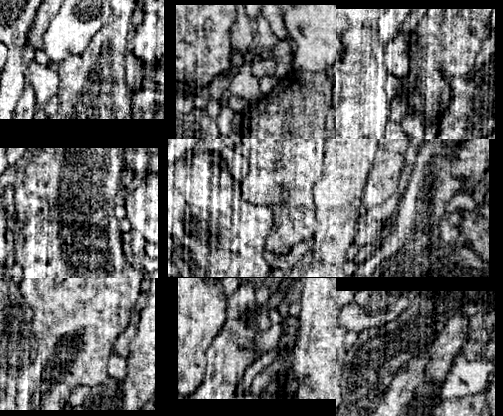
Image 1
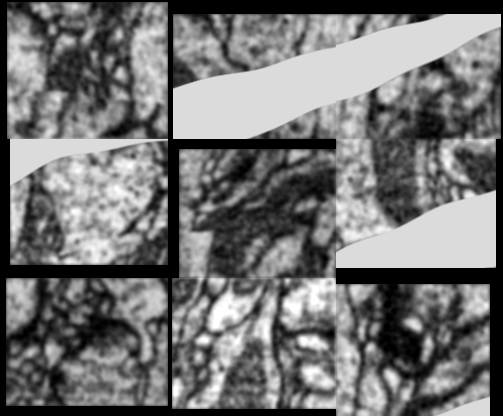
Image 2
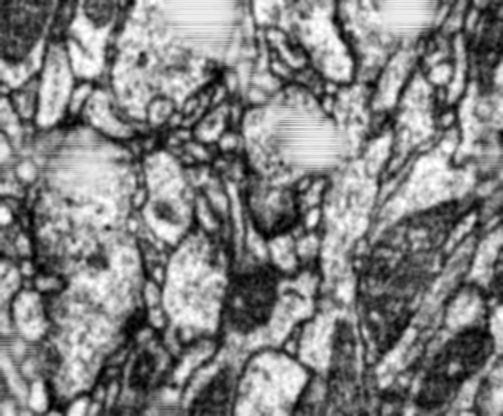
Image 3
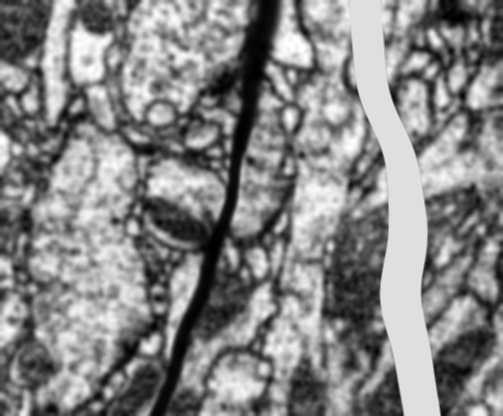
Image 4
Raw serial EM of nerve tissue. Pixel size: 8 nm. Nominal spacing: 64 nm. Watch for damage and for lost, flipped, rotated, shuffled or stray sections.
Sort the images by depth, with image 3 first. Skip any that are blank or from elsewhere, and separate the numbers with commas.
3, 4, 2, 1

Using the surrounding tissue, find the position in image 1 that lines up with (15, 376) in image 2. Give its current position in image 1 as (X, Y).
(201, 124)

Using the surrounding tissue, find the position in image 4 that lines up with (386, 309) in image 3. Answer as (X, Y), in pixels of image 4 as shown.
(350, 305)

